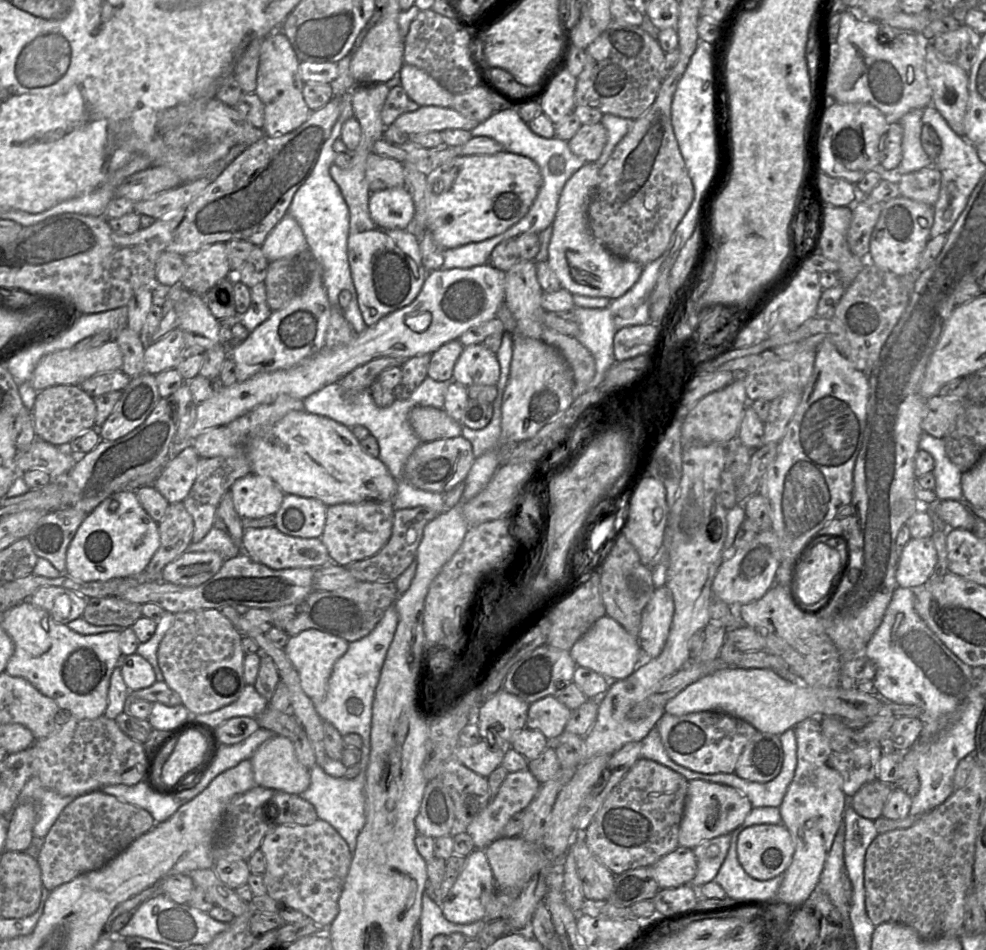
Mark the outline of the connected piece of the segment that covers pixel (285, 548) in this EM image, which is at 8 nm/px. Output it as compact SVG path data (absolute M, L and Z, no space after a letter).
M275 526L244 530L241 549L253 561L273 570L320 567L331 562L326 546L320 538L300 538L283 534Z

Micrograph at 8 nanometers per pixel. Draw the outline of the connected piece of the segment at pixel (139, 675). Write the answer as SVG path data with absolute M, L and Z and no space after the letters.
M137 653L123 655L118 667L130 691L148 688L157 681L151 664Z

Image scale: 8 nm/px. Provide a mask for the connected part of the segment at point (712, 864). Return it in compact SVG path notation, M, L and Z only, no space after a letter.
M731 834L721 835L696 846L693 851L697 860L697 873L686 885L701 887L713 881L724 862L730 847Z

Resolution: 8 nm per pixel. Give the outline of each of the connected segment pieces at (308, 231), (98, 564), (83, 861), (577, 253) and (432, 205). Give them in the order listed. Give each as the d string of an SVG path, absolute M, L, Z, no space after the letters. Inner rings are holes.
M350 93L341 97L341 113L332 128L329 138L321 148L313 170L294 194L288 214L293 216L299 223L305 235L308 250L320 263L322 281L331 306L340 308L352 330L356 334L360 334L366 329L366 324L359 310L357 293L351 278L347 256L349 210L339 187L329 173L330 166L334 163L336 157L333 144L340 137L345 121L351 117L353 117L353 109ZM343 290L349 291L352 295L349 305L344 310L339 303L339 294Z
M121 489L102 501L78 527L67 552L65 573L75 580L107 581L141 574L160 545L158 523L141 506L134 490Z
M100 790L77 796L60 813L36 856L43 886L53 891L86 872L104 867L156 824L145 809L118 800Z
M587 162L564 185L552 223L547 262L561 288L571 294L615 299L636 283L644 265L611 253L593 236L589 228L588 206L592 191L598 183L599 171L595 162Z
M506 150L500 151L492 155L465 155L457 156L442 165L432 170L426 176L426 210L427 218L425 221L425 229L429 230L436 242L443 249L456 248L472 242L481 242L486 239L490 239L499 234L504 233L511 226L520 221L529 211L532 206L538 192L542 186L542 175L538 165L530 158L508 152Z

